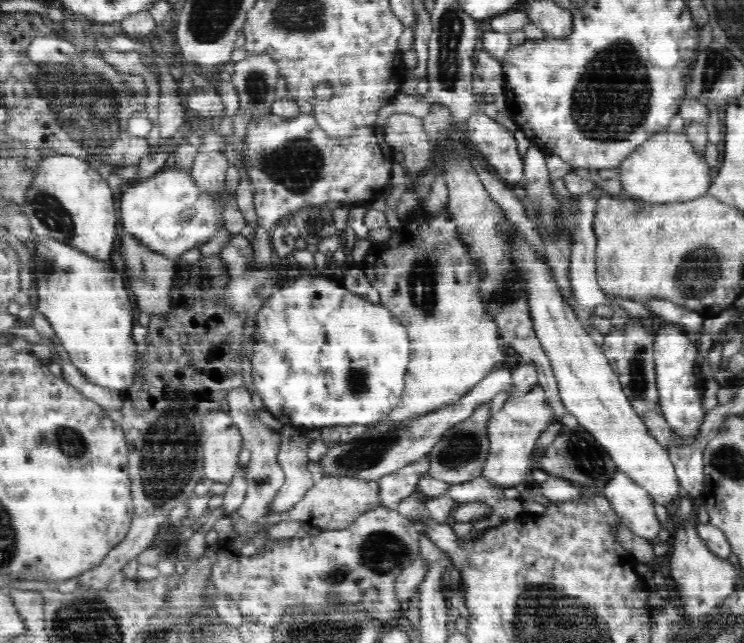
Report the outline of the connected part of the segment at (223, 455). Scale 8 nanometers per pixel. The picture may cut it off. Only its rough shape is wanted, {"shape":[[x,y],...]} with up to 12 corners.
{"shape":[[226,409],[204,414],[204,478],[230,484],[242,433]]}

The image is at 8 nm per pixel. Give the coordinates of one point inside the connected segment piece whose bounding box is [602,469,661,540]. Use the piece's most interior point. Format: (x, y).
(633, 505)

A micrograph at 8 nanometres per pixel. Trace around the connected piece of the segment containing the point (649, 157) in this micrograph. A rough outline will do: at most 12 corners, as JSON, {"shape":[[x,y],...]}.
{"shape":[[685,132],[654,133],[619,168],[638,204],[707,194],[714,170]]}

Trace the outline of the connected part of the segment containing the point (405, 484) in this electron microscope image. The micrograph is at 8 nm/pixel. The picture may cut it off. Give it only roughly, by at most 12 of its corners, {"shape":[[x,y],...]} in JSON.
{"shape":[[430,457],[380,478],[379,506],[417,493]]}

